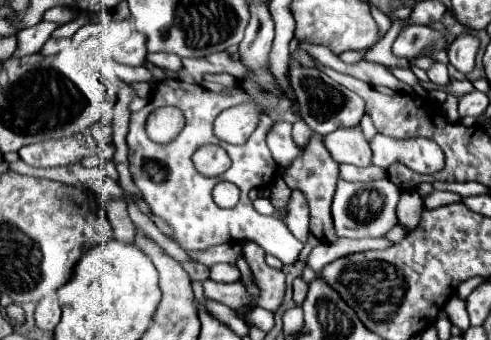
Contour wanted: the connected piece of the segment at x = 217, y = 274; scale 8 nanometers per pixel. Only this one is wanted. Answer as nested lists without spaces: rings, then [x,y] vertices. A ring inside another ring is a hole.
[[[219,263],[211,267],[211,279],[221,283],[235,283],[239,279],[239,269],[227,263]]]

